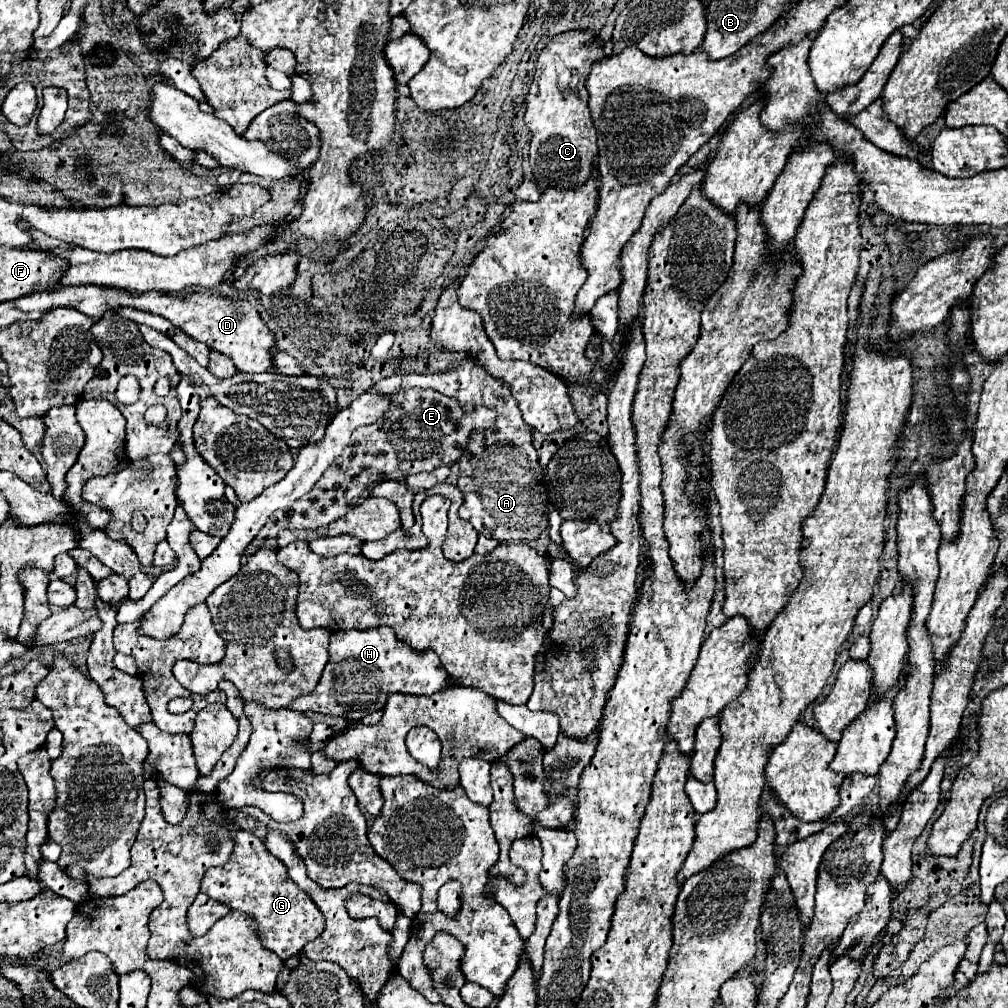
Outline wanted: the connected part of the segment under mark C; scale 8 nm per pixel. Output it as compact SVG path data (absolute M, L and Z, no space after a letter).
M571 30L555 36L539 54L535 76L525 100L525 124L531 130L529 162L535 182L545 188L577 188L589 180L597 158L597 134L589 112L589 94L585 88L591 64L603 58L597 36L581 30Z

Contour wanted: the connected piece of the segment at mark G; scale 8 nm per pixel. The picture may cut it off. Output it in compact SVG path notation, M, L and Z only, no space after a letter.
M239 830L235 836L231 860L225 866L209 868L205 872L201 892L221 904L227 904L231 910L251 916L259 926L261 944L283 960L299 954L303 946L317 938L323 930L325 918L315 902L291 878L287 878L285 864L271 852L263 852L263 842L245 830Z

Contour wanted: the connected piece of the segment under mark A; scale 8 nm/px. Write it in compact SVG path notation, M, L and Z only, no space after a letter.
M467 358L463 360L457 368L447 370L445 374L429 374L429 376L421 376L421 374L407 374L401 376L401 386L403 388L411 388L411 386L421 386L421 388L433 388L453 400L457 400L463 408L463 412L473 412L473 408L477 404L485 404L485 408L493 408L493 412L497 412L497 422L493 428L487 428L485 432L473 432L473 436L469 436L469 444L465 448L465 452L459 458L459 480L457 486L463 492L463 504L459 508L459 516L467 522L473 524L473 528L489 538L499 540L499 544L529 544L531 548L535 548L537 552L545 554L545 548L549 542L545 542L543 534L549 528L549 506L547 506L547 492L545 492L545 474L539 466L539 458L537 452L531 444L531 434L533 430L523 422L521 412L515 404L515 400L511 398L511 392L505 384L501 384L501 380L493 378L489 372L485 372L475 360Z

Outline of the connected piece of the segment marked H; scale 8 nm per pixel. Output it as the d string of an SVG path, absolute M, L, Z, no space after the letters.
M387 626L373 630L335 632L331 634L328 652L329 662L315 692L293 700L293 704L289 704L291 710L313 710L329 716L361 720L363 716L381 710L393 692L433 696L435 692L443 692L451 686L449 674L445 668L441 668L441 660L433 650L413 652L409 646L397 640L393 630Z

